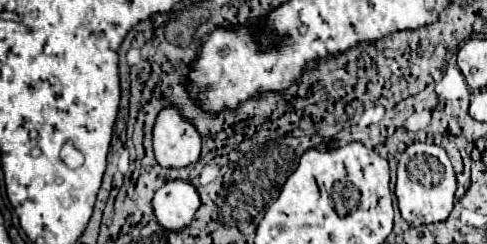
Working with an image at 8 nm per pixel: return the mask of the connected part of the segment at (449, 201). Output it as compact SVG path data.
M415 142L407 146L407 150L399 160L395 186L395 195L403 220L407 220L411 226L435 224L447 220L453 210L455 190L457 190L457 180L445 150L423 142Z

